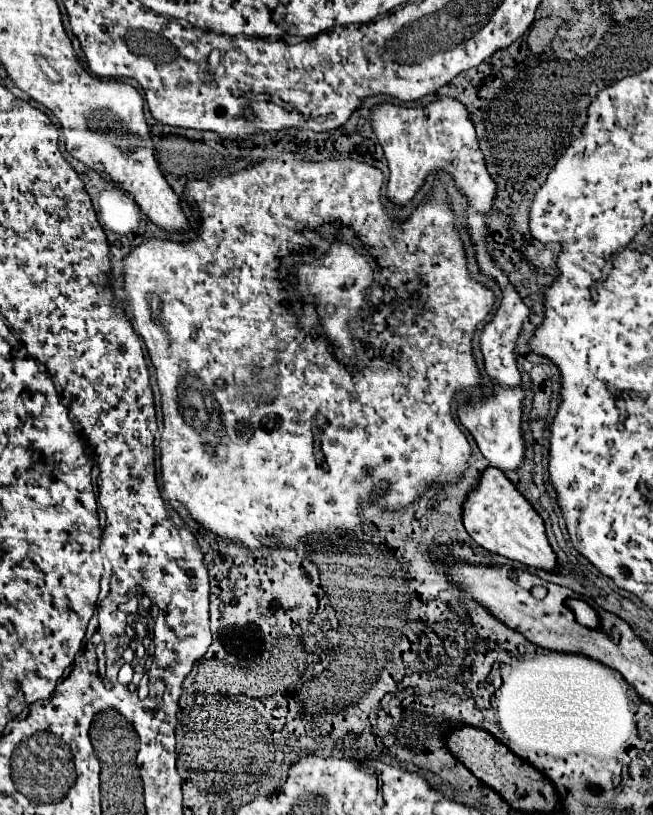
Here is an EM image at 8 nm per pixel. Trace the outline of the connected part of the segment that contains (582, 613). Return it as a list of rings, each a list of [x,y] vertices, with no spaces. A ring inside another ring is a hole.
[[[573,599],[573,601],[567,601],[567,605],[573,609],[573,613],[575,613],[575,617],[577,617],[577,621],[579,621],[581,625],[591,627],[591,629],[593,629],[593,627],[599,627],[597,613],[591,611],[591,607],[589,607],[585,601]]]

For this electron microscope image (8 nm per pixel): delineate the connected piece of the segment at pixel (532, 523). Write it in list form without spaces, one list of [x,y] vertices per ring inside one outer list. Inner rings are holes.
[[[489,467],[479,479],[479,487],[467,495],[463,503],[463,525],[475,543],[491,553],[519,561],[527,567],[539,567],[545,571],[557,569],[557,559],[547,541],[543,519],[497,467]]]

